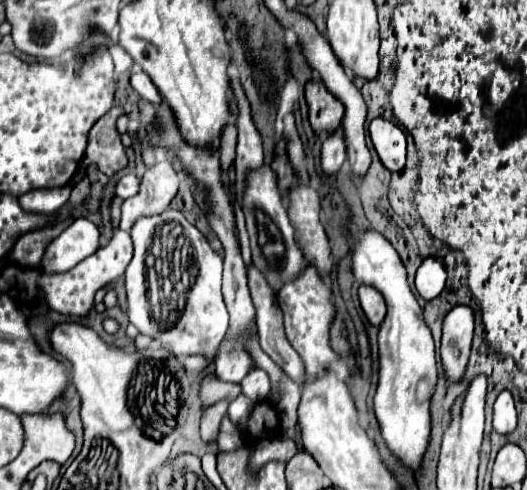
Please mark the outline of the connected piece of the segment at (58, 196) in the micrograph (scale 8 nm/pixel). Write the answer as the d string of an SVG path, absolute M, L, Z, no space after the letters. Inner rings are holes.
M69 186L35 188L29 194L21 194L19 202L21 202L21 208L29 214L51 214L69 200L69 194L71 194Z

